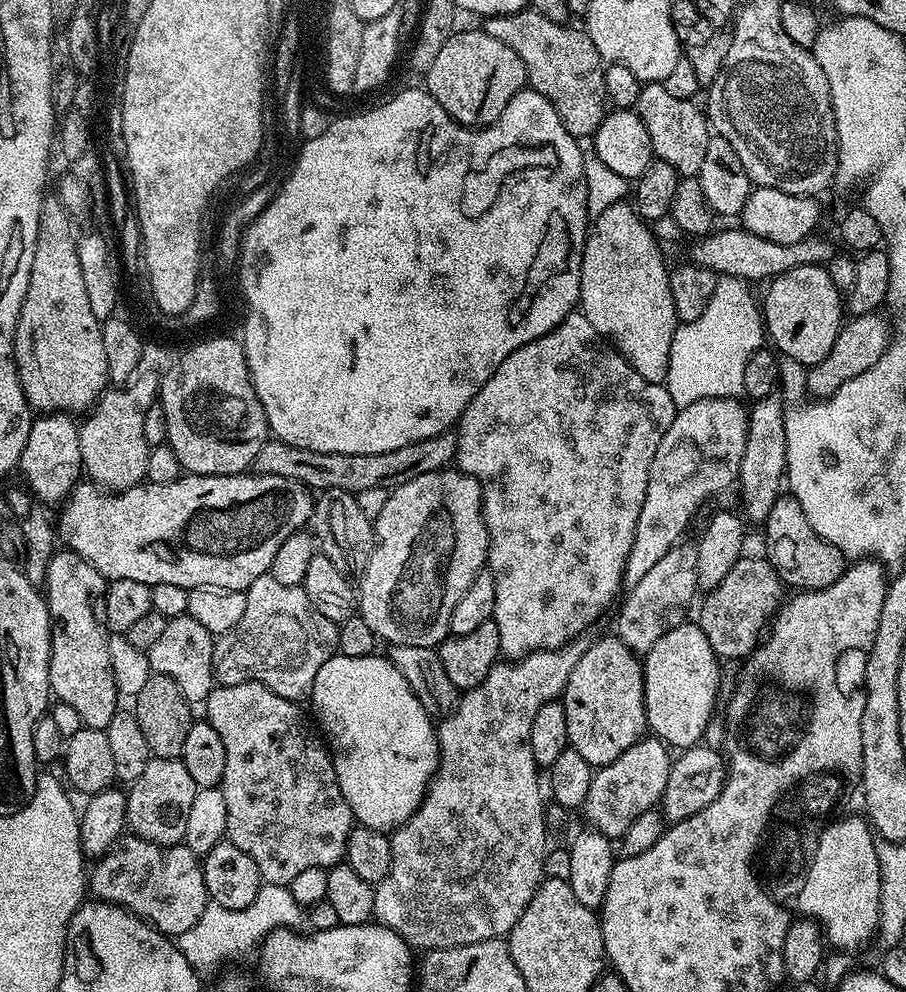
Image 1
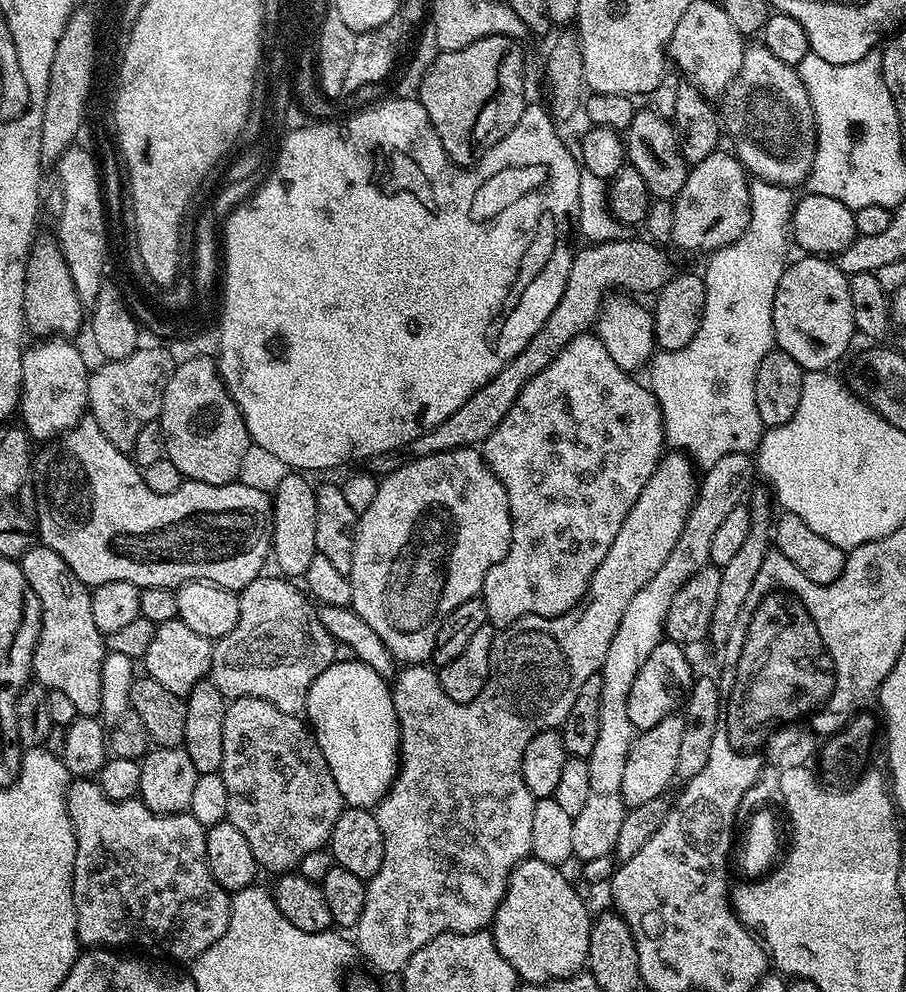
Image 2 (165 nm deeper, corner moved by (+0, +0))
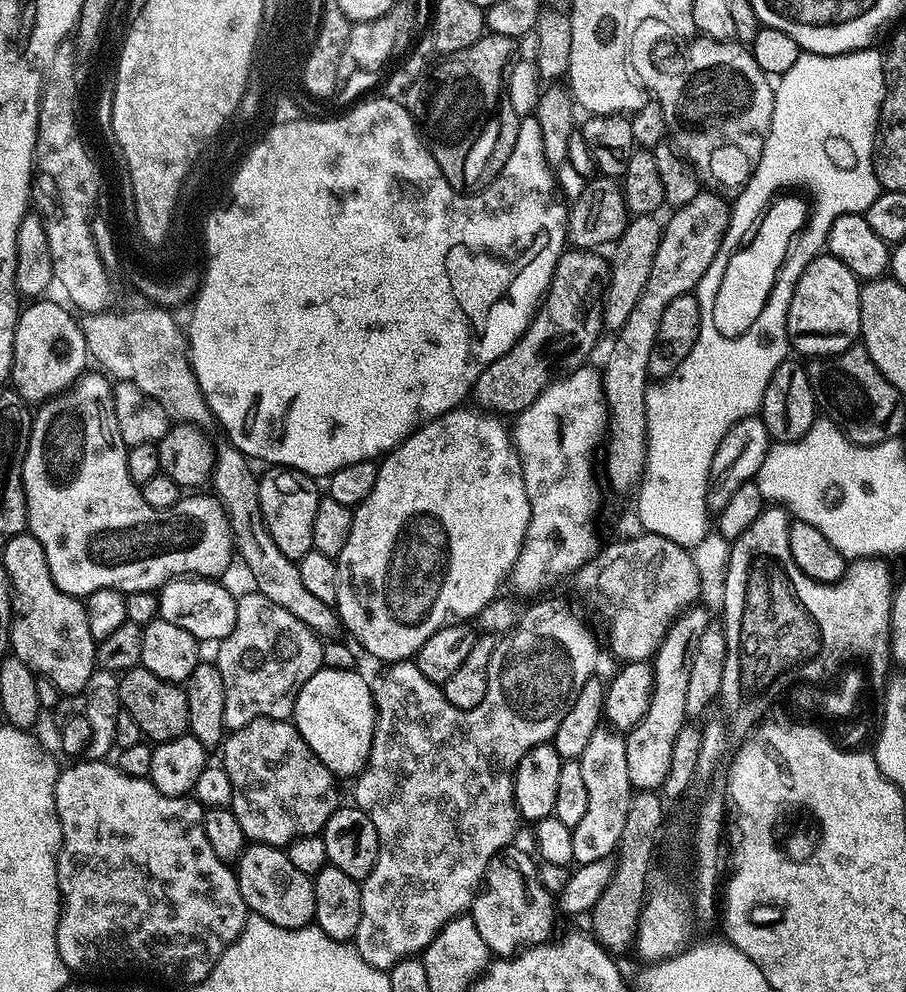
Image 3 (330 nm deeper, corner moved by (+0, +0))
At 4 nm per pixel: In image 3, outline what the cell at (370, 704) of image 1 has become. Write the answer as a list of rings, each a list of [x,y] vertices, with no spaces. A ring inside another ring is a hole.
[[[321,668],[302,686],[290,717],[306,746],[314,750],[322,766],[337,778],[355,778],[364,771],[374,738],[376,703],[372,700],[372,686],[358,673]]]

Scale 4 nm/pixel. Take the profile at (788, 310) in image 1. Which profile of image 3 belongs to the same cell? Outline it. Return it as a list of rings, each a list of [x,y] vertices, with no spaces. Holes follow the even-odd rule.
[[[831,254],[815,256],[814,259],[806,266],[806,270],[802,270],[802,278],[798,278],[798,282],[794,286],[794,294],[790,298],[790,306],[788,307],[788,335],[790,337],[791,347],[795,349],[795,351],[797,348],[797,350],[801,352],[799,355],[804,358],[835,358],[839,356],[840,353],[845,352],[846,349],[853,347],[853,345],[857,343],[860,334],[861,287],[861,281],[838,258],[834,258]]]

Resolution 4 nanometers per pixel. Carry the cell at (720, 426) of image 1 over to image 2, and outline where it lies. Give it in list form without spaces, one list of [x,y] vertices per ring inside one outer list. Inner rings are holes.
[[[675,450],[661,455],[660,461],[656,463],[656,468],[650,474],[650,478],[642,490],[642,494],[638,494],[638,502],[634,502],[634,506],[630,506],[630,514],[626,514],[626,518],[622,522],[622,530],[618,530],[618,538],[614,538],[610,550],[606,550],[606,558],[602,558],[598,570],[594,570],[592,581],[588,584],[584,599],[575,608],[571,608],[569,612],[564,612],[560,616],[523,616],[521,620],[501,627],[496,633],[490,650],[488,681],[484,687],[484,692],[478,694],[478,698],[474,698],[474,702],[459,704],[446,698],[435,667],[413,664],[401,667],[397,671],[391,689],[392,705],[396,711],[396,721],[400,727],[400,767],[396,770],[396,781],[392,784],[391,790],[385,794],[383,800],[374,809],[378,830],[382,830],[382,842],[384,843],[382,870],[378,870],[378,874],[374,874],[374,878],[367,881],[366,906],[362,910],[362,918],[354,929],[354,935],[356,935],[354,944],[359,955],[361,952],[378,971],[399,973],[406,961],[414,954],[414,950],[426,946],[426,942],[430,942],[438,934],[443,932],[479,932],[491,925],[504,897],[504,892],[508,889],[508,879],[512,877],[512,871],[524,860],[529,859],[532,851],[533,817],[537,799],[530,794],[530,790],[526,786],[526,778],[522,778],[522,754],[526,754],[526,745],[530,743],[530,738],[534,738],[534,734],[544,732],[547,728],[563,725],[564,719],[570,714],[570,706],[574,706],[574,698],[578,698],[582,686],[586,686],[588,679],[599,673],[602,662],[606,662],[606,650],[610,650],[610,641],[614,639],[614,630],[618,630],[618,622],[622,622],[622,614],[626,614],[626,606],[630,606],[630,598],[634,598],[634,594],[638,594],[638,590],[642,590],[642,586],[646,586],[646,582],[650,582],[650,578],[654,578],[654,574],[658,574],[662,562],[666,562],[666,558],[670,558],[670,550],[674,550],[674,546],[678,542],[678,534],[682,534],[682,526],[686,526],[686,518],[690,514],[692,503],[696,501],[697,491],[697,469]]]

